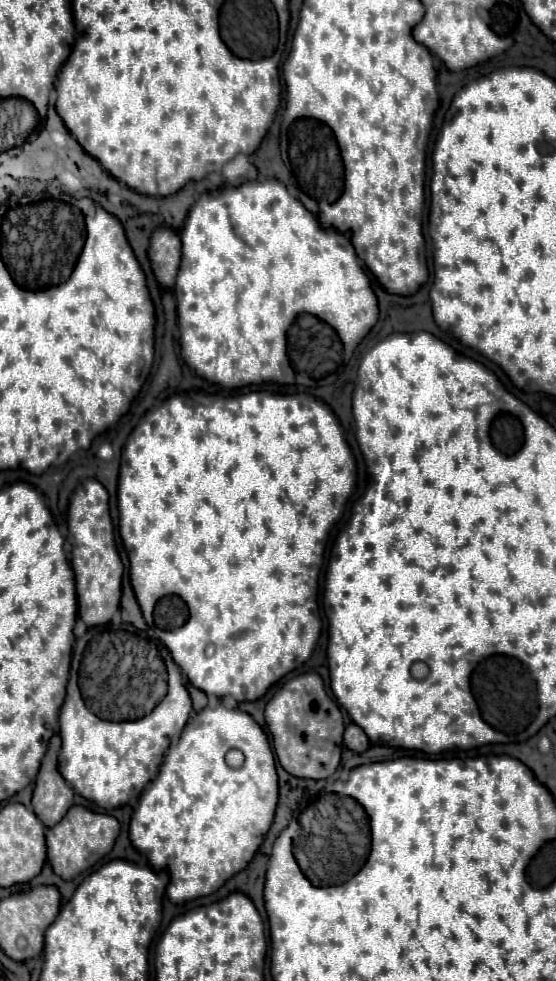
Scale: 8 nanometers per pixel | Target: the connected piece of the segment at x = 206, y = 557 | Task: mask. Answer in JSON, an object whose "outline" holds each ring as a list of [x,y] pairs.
{"outline":[[[187,391],[167,397],[161,407],[145,413],[141,423],[133,429],[125,443],[119,471],[119,531],[131,561],[131,585],[149,626],[154,624],[154,607],[161,597],[177,593],[187,603],[189,621],[179,629],[161,631],[159,639],[197,689],[207,695],[231,695],[237,701],[257,701],[273,683],[311,657],[321,632],[317,611],[317,579],[323,563],[323,551],[329,527],[341,517],[345,503],[353,493],[355,469],[355,457],[341,433],[337,415],[327,403],[307,393],[275,395],[269,391],[249,391],[243,395],[223,397],[203,391]]]}

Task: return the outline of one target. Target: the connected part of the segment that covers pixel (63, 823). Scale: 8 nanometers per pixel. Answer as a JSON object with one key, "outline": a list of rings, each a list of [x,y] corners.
{"outline":[[[73,805],[67,815],[53,827],[47,829],[47,859],[53,871],[65,879],[77,875],[83,869],[93,867],[105,857],[119,835],[119,821],[107,813],[95,813],[83,805]]]}

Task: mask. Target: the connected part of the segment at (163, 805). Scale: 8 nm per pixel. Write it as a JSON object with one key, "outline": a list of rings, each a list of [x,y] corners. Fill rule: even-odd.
{"outline":[[[217,703],[215,707],[205,707],[195,713],[195,719],[187,723],[179,741],[171,745],[169,753],[165,753],[159,775],[147,785],[139,807],[131,817],[129,837],[133,845],[147,855],[155,871],[169,871],[171,881],[167,885],[167,897],[171,903],[185,903],[215,893],[229,877],[247,867],[273,823],[277,797],[279,777],[265,731],[249,713],[227,709]],[[229,749],[241,749],[245,753],[243,767],[233,769],[225,763],[225,753]]]}

